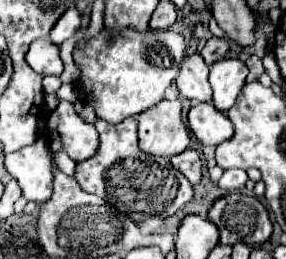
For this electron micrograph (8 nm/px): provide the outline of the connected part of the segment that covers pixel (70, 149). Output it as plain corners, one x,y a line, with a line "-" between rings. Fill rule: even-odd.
59,102
47,118
47,132
55,136
49,146
65,152
71,160
83,162
99,148
99,134
95,126
87,124
73,108
71,102

